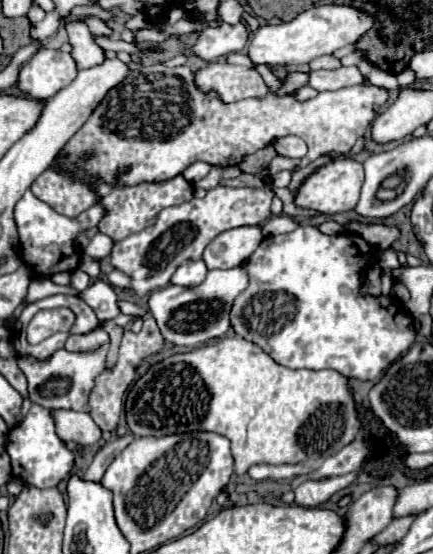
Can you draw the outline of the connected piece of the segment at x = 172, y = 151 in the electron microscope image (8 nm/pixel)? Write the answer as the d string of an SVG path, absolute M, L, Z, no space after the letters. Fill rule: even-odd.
M153 64L153 66L141 66L141 68L133 68L125 80L121 84L117 84L117 88L111 88L105 96L105 100L93 110L93 114L87 118L87 122L77 130L77 134L65 144L65 148L59 152L59 156L53 160L51 168L47 168L33 184L31 184L31 192L45 204L49 204L55 212L67 216L67 218L77 218L81 212L85 212L87 208L91 208L93 204L97 204L101 200L101 196L95 192L95 184L97 182L105 182L113 188L125 184L125 186L133 186L133 184L143 184L143 182L161 182L161 180L171 180L173 176L179 176L189 164L197 162L197 160L203 160L207 164L213 164L213 166L237 166L245 156L249 154L255 154L259 150L263 150L265 146L269 146L273 140L277 138L283 138L283 136L299 136L307 142L307 146L313 150L313 158L319 158L321 154L325 152L343 152L347 154L353 144L357 142L357 138L361 138L365 134L365 130L371 126L373 118L375 118L375 106L377 104L385 104L387 102L387 90L385 88L379 88L379 86L351 86L351 88L339 88L339 90L333 90L333 92L319 92L315 98L311 100L305 100L305 102L299 102L295 94L285 94L285 96L277 96L277 94L269 94L269 96L263 96L263 98L247 98L247 100L239 100L239 102L233 102L233 104L225 104L217 92L201 92L195 84L195 74L189 66L177 66L177 68L167 68L163 64ZM77 172L83 172L85 176L83 178L77 178Z

